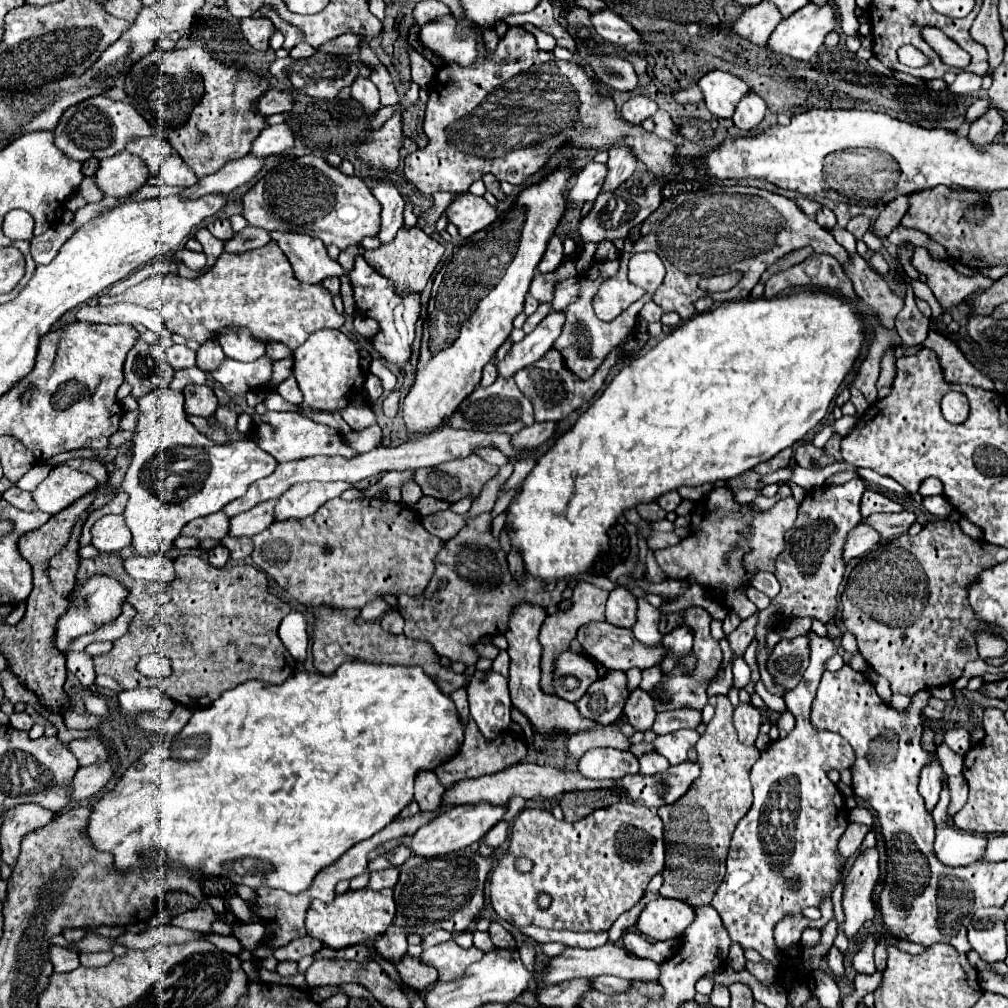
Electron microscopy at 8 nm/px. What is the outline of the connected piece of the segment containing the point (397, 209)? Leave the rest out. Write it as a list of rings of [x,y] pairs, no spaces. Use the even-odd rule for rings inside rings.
[[[381,182],[373,190],[373,196],[381,202],[383,212],[381,212],[381,232],[379,240],[381,244],[389,244],[397,230],[403,226],[403,210],[405,210],[405,200],[401,198],[399,190],[391,182]]]

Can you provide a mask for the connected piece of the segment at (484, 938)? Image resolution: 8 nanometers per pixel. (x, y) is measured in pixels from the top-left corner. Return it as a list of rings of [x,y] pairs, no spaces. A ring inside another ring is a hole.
[[[473,932],[473,944],[479,948],[479,950],[483,950],[483,952],[489,952],[489,950],[493,950],[495,946],[493,946],[493,942],[491,942],[491,938],[489,938],[489,934],[487,932]]]

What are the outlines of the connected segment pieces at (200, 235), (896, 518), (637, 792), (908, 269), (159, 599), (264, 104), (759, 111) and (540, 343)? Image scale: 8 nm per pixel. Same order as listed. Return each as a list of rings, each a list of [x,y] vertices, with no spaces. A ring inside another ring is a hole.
[[[201,228],[201,230],[197,232],[197,236],[195,236],[195,238],[201,242],[201,246],[203,246],[203,250],[205,250],[207,264],[205,264],[205,268],[203,268],[203,270],[199,270],[199,272],[195,272],[193,276],[187,276],[187,278],[197,278],[197,276],[205,274],[205,272],[215,264],[215,260],[221,256],[221,252],[223,252],[223,242],[221,242],[219,238],[215,238],[209,230]]]
[[[899,512],[899,514],[873,514],[863,522],[873,526],[883,536],[883,540],[893,540],[905,534],[915,520],[917,518],[913,512]]]
[[[683,762],[667,768],[663,774],[653,774],[647,778],[641,774],[627,776],[623,778],[623,786],[629,790],[633,800],[647,802],[647,806],[653,808],[661,808],[677,802],[691,788],[697,776],[699,776],[699,764]]]
[[[901,244],[901,246],[897,246],[897,255],[901,260],[901,264],[906,274],[910,278],[915,280],[918,279],[919,272],[915,270],[910,261],[910,258],[913,256],[913,248],[911,248],[911,246],[903,246],[903,244]]]
[[[101,552],[91,560],[79,560],[77,576],[83,576],[85,580],[85,576],[91,576],[95,572],[95,574],[109,574],[117,578],[131,592],[127,602],[137,608],[137,616],[133,618],[127,634],[115,640],[109,654],[93,658],[97,674],[111,676],[121,684],[123,690],[155,686],[163,692],[163,696],[193,710],[193,708],[209,708],[211,702],[217,700],[225,690],[231,690],[237,684],[243,684],[247,680],[257,678],[269,684],[283,684],[295,672],[295,658],[287,652],[287,648],[277,636],[277,628],[281,620],[287,616],[289,604],[269,594],[265,572],[249,564],[225,566],[217,570],[197,556],[179,556],[175,560],[175,570],[177,570],[177,578],[169,586],[161,586],[157,582],[143,582],[143,580],[129,578],[129,574],[123,568],[123,558],[113,552],[109,554]],[[153,652],[163,654],[171,660],[171,668],[173,668],[171,676],[159,678],[159,680],[147,680],[137,672],[135,666],[139,658]]]
[[[269,88],[265,96],[257,102],[257,108],[263,116],[279,114],[279,112],[291,112],[293,110],[293,96],[289,92],[283,92],[281,88]]]
[[[751,92],[739,102],[733,114],[733,124],[739,130],[753,130],[761,124],[761,120],[765,118],[765,112],[767,112],[767,104],[763,102],[763,98]]]
[[[553,312],[547,318],[543,318],[541,324],[531,334],[527,334],[521,342],[513,344],[507,356],[497,364],[499,376],[513,378],[515,372],[537,362],[561,334],[563,322],[565,322],[565,316],[561,312]]]

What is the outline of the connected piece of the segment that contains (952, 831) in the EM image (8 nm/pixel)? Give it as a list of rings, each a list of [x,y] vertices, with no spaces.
[[[943,776],[943,790],[932,817],[935,822],[934,851],[937,858],[947,866],[967,866],[983,860],[987,848],[987,836],[965,834],[948,825],[949,788],[947,776]]]

